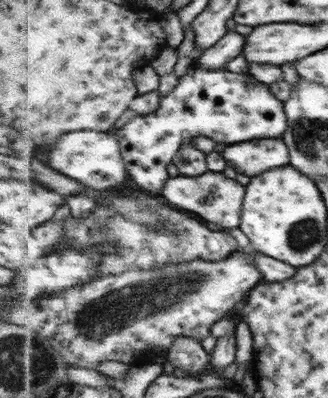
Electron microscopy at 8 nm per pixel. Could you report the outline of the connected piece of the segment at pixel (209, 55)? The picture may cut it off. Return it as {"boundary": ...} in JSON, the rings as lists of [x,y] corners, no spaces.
{"boundary":[[[236,31],[229,32],[216,46],[204,51],[202,57],[195,59],[194,65],[204,66],[208,70],[225,68],[228,62],[244,54],[248,38]]]}

